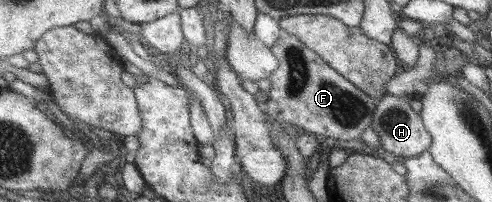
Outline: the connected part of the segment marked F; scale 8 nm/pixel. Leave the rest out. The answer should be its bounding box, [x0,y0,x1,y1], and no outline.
[266,34,378,141]

